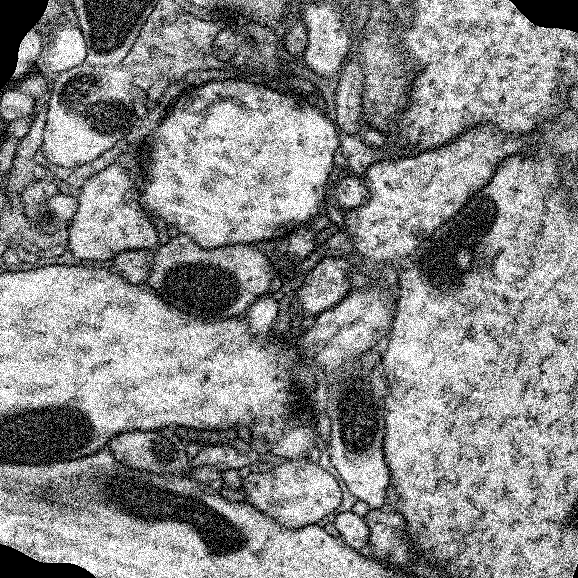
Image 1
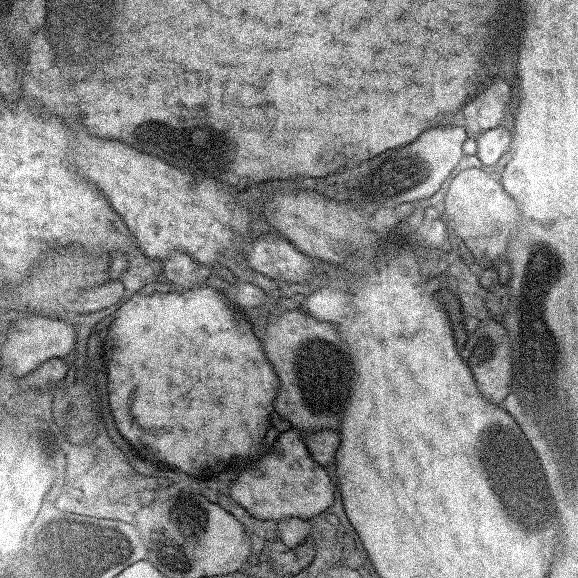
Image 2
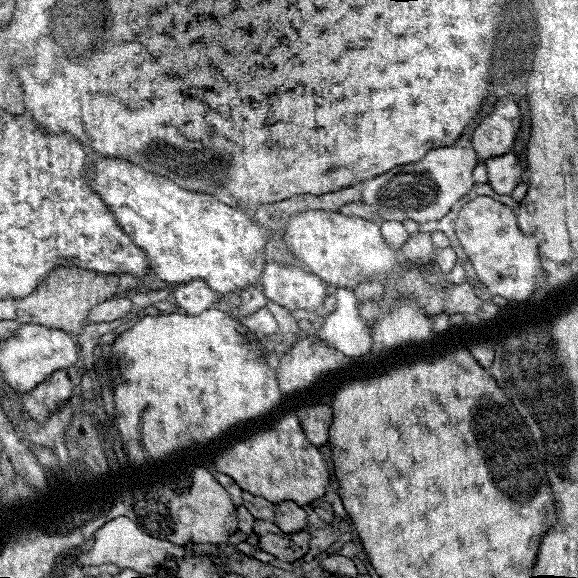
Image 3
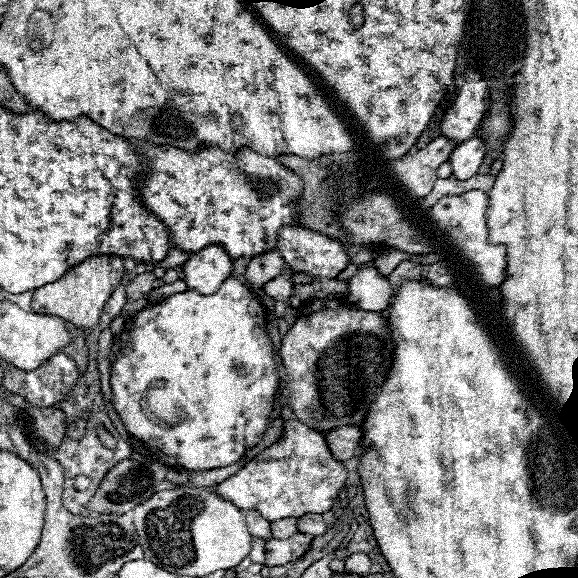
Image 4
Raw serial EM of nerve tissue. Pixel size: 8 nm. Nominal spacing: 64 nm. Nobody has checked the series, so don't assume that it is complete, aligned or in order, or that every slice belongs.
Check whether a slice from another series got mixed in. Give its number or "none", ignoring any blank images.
none

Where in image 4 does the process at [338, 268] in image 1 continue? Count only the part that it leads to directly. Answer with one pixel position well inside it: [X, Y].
[304, 251]

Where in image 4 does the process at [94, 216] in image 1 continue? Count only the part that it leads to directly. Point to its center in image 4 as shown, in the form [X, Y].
[294, 478]

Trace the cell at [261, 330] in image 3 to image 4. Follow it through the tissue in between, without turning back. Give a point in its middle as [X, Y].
[282, 290]

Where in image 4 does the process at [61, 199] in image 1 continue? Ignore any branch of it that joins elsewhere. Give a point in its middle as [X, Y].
[311, 523]

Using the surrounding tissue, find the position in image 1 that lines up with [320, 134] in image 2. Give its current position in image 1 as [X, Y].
[424, 372]

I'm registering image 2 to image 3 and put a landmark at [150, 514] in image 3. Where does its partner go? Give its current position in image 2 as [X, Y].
[166, 556]

